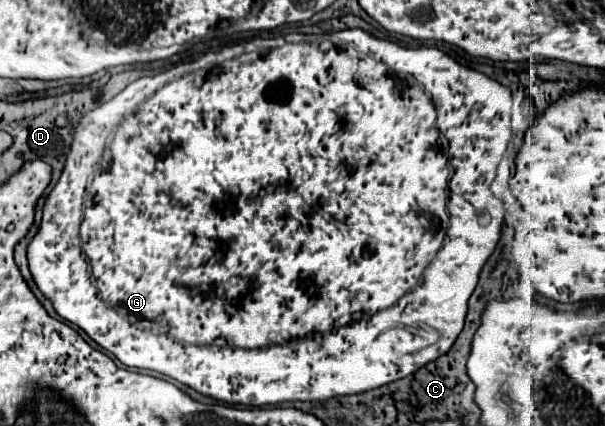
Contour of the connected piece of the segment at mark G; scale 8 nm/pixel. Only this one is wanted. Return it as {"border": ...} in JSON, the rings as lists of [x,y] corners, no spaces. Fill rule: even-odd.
{"border":[[[344,29],[320,35],[296,33],[276,39],[262,39],[262,51],[238,51],[238,55],[214,59],[210,67],[194,67],[194,63],[204,63],[206,59],[210,59],[210,53],[198,61],[182,63],[164,73],[132,81],[122,93],[88,111],[74,127],[74,143],[70,143],[64,171],[44,201],[38,233],[28,243],[26,253],[34,283],[44,297],[52,301],[56,313],[72,325],[78,325],[92,341],[118,357],[126,367],[156,371],[192,387],[206,397],[214,397],[230,405],[262,407],[284,401],[326,401],[340,395],[362,393],[390,381],[398,381],[444,355],[464,327],[468,297],[478,283],[482,265],[492,255],[500,237],[504,207],[502,201],[490,193],[490,183],[512,133],[510,89],[476,69],[456,63],[436,47],[406,49],[398,43],[376,39],[362,29]],[[366,313],[372,313],[372,323],[358,323]],[[394,325],[416,331],[420,329],[422,349],[402,353],[402,341],[392,341]]]}

